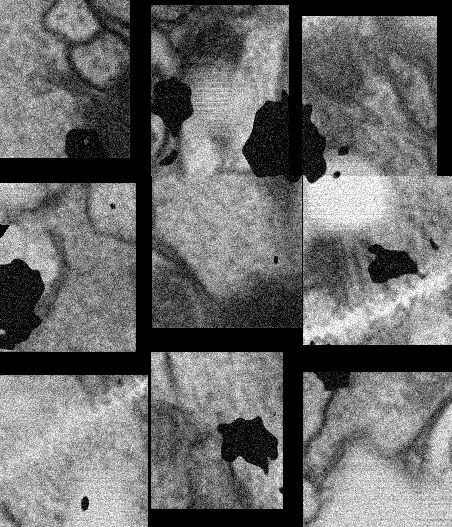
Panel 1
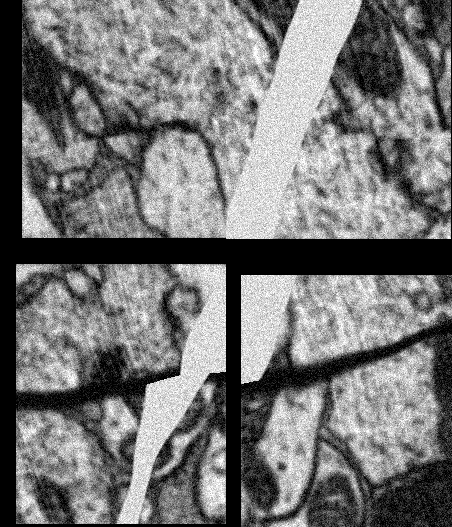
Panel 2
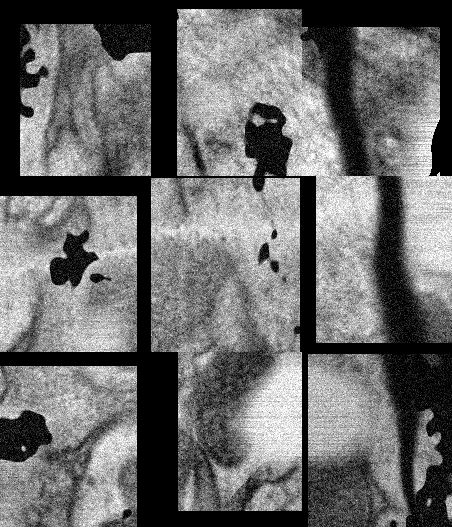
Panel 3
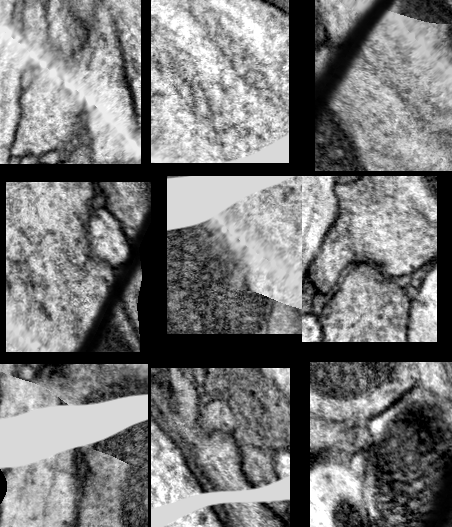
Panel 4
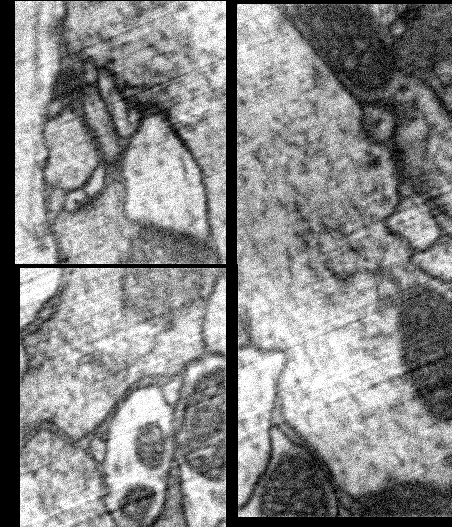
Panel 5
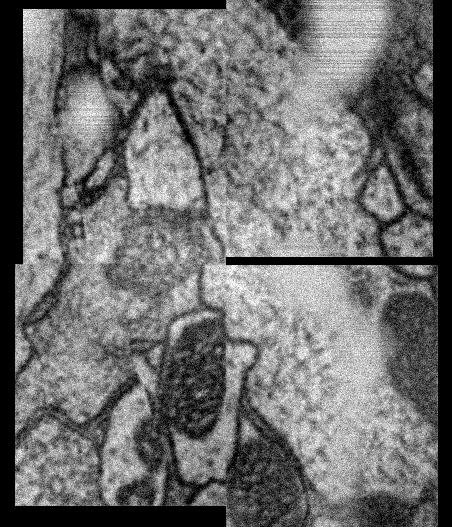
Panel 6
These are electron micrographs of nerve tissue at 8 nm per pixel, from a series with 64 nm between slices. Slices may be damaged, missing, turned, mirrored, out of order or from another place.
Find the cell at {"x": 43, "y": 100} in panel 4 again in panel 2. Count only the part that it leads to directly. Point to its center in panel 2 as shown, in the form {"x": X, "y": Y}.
{"x": 29, "y": 148}

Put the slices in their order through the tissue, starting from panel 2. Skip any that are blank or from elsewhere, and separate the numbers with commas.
2, 1, 5, 6, 3, 4

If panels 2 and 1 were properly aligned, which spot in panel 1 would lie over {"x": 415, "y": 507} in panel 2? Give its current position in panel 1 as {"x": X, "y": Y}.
{"x": 257, "y": 312}

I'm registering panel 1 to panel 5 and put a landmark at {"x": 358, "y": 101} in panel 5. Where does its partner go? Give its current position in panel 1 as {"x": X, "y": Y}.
{"x": 325, "y": 106}

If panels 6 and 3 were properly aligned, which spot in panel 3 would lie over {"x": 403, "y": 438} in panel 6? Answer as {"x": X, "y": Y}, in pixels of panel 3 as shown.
{"x": 429, "y": 441}

